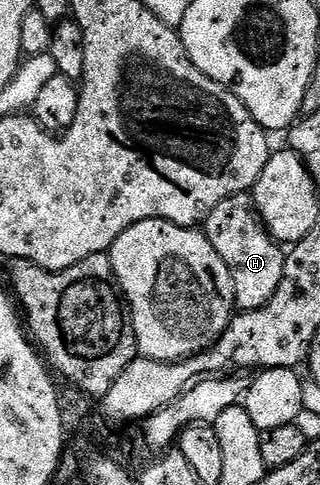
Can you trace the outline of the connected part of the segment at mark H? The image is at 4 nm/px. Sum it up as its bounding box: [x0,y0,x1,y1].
[203,192,286,312]

